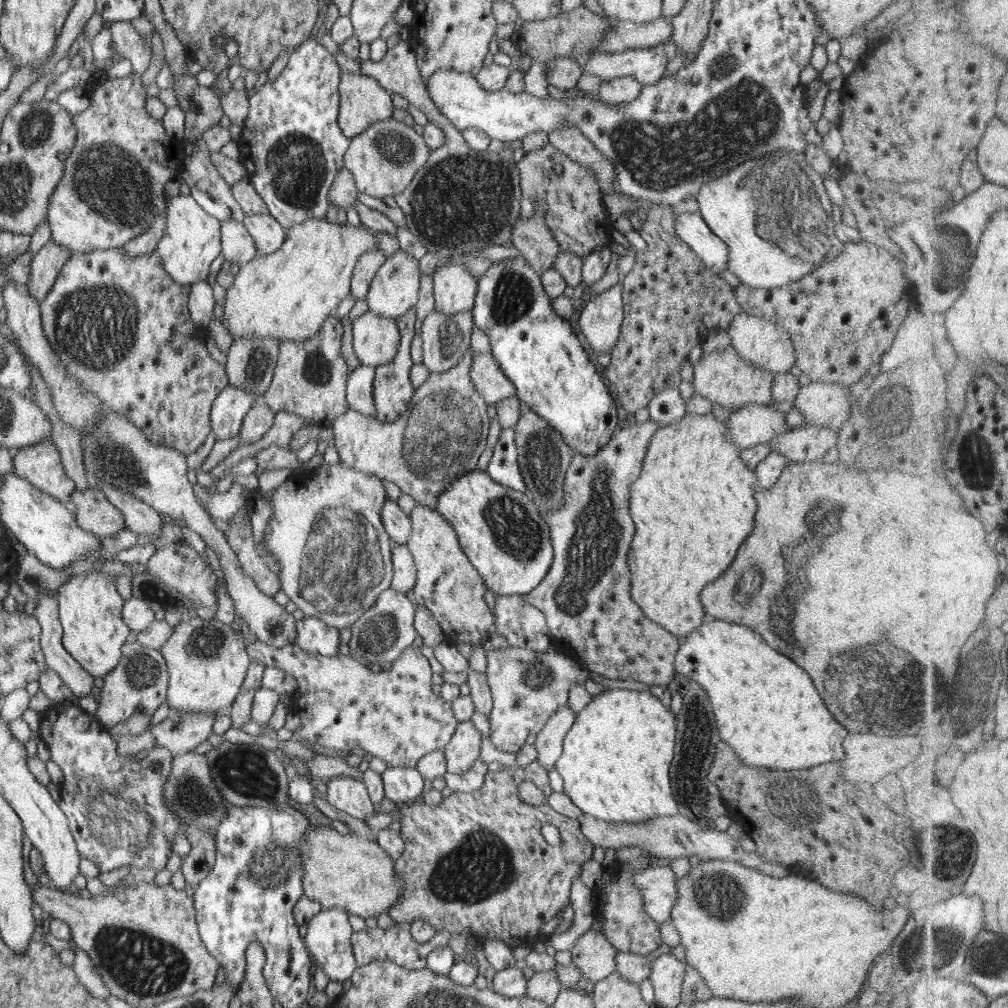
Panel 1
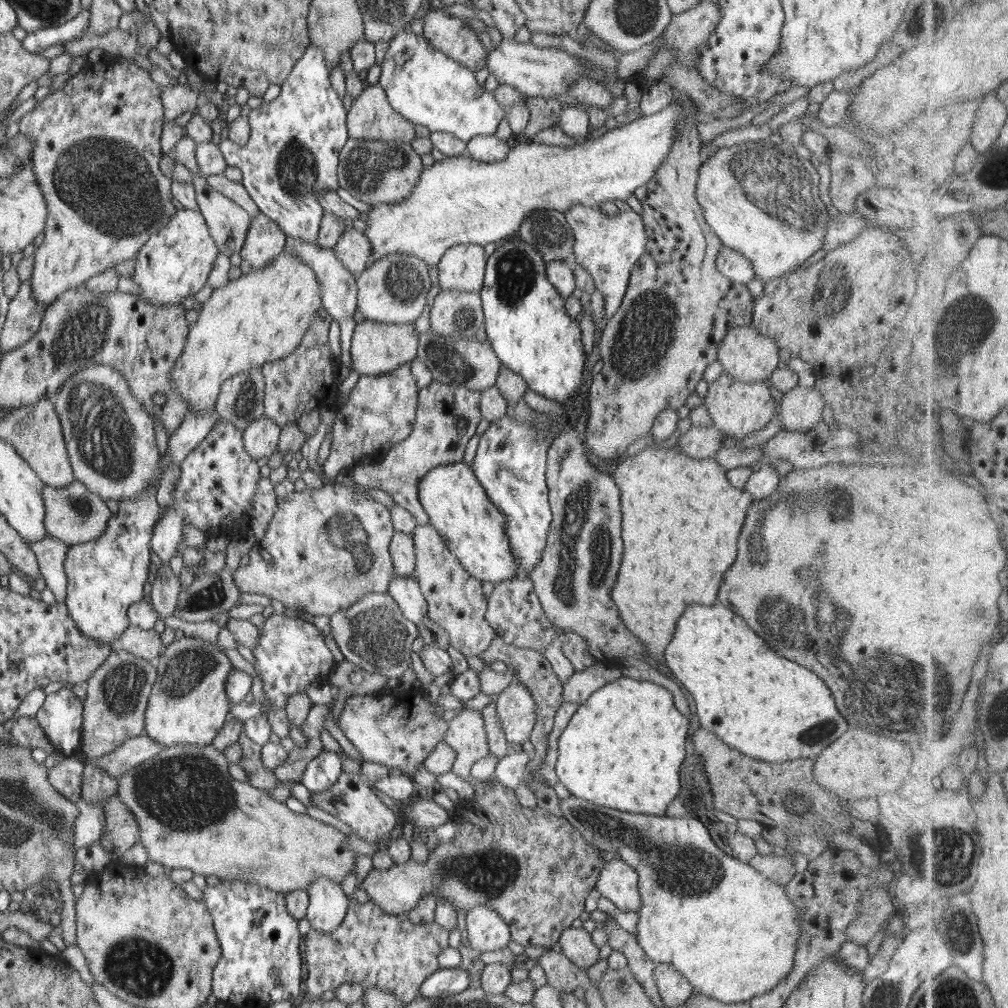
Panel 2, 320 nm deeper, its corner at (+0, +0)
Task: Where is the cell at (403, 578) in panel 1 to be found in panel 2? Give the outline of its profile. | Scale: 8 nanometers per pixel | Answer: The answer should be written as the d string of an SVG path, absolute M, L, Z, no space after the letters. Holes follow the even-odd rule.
M393 576L386 592L409 622L415 624L426 616L426 600L421 594L418 582L412 576Z

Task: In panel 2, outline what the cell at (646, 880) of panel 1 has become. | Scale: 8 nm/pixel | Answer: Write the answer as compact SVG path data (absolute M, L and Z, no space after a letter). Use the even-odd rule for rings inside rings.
M616 858L603 864L594 882L594 890L619 910L637 911L640 907L638 881L639 876L633 868Z

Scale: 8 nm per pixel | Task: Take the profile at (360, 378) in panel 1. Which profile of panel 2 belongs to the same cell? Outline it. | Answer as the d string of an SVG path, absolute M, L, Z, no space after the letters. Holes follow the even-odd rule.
M286 236L283 252L297 257L297 259L301 260L301 263L305 263L315 274L321 290L322 310L339 323L340 363L343 363L351 372L353 368L351 367L349 349L352 332L356 326L353 321L353 314L356 310L356 277L349 270L345 270L341 262L335 259L332 249L321 249L314 243L305 244L302 240Z

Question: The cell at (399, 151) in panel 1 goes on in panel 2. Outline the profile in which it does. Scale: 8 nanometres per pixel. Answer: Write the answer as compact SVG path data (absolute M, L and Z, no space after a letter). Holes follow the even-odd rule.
M348 138L338 154L336 179L338 187L367 204L395 204L413 190L420 179L419 154L409 142Z

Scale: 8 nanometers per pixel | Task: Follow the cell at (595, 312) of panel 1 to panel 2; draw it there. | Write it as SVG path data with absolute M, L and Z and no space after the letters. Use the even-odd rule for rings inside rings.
M582 204L571 205L563 213L574 238L570 260L589 273L594 289L601 293L604 302L603 320L609 320L619 308L633 264L645 249L646 236L641 215L630 208L617 214L605 215L598 206Z

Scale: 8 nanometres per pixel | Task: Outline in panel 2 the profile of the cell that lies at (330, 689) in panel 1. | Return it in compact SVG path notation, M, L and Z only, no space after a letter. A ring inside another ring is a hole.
M389 686L383 693L377 695L353 695L346 700L345 710L339 715L337 727L343 736L355 747L363 761L377 763L383 768L395 768L400 774L412 778L421 763L433 752L433 747L443 741L445 729L448 728L447 721L442 716L433 715L435 704L429 704L423 698L424 687L418 686L412 690L405 691Z

